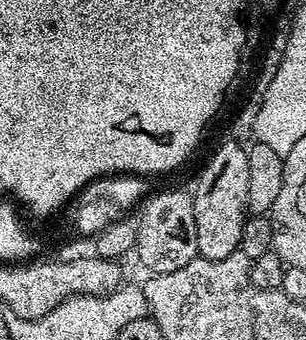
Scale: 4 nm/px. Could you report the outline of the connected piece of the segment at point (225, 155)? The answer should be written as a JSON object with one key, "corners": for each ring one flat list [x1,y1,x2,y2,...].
{"corners":[[220,141,209,158,202,163,203,171,193,189,193,216,197,220,197,248,199,257,205,260,225,260,241,244,241,228,247,221,247,197,249,196,249,160,246,149,238,141]]}

